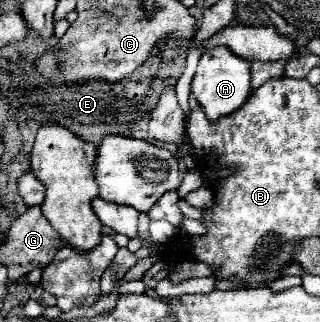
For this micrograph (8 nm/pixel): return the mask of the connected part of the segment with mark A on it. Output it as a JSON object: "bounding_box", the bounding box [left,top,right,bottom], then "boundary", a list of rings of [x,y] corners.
{"bounding_box":[191,47,249,121],"boundary":[[[213,47],[201,55],[197,73],[193,77],[191,89],[201,109],[205,111],[209,121],[217,121],[219,117],[231,115],[249,99],[249,61],[233,55],[227,47]]]}

